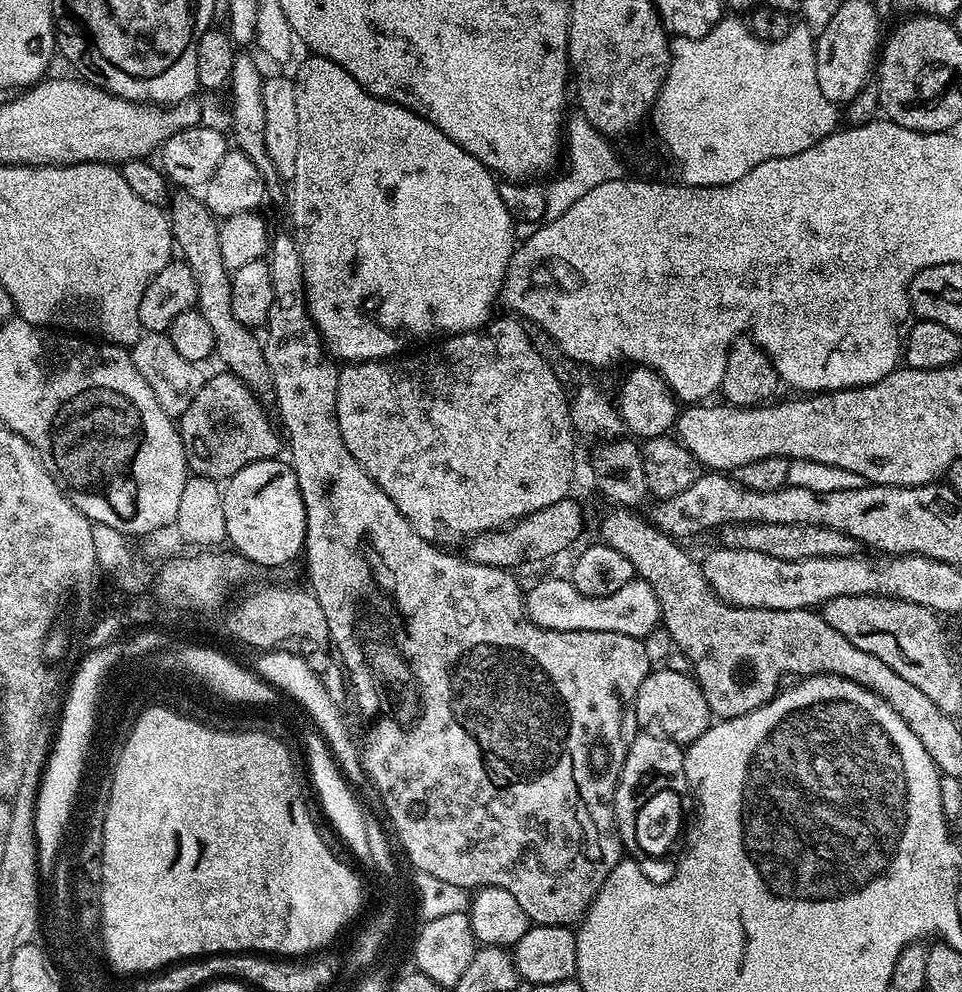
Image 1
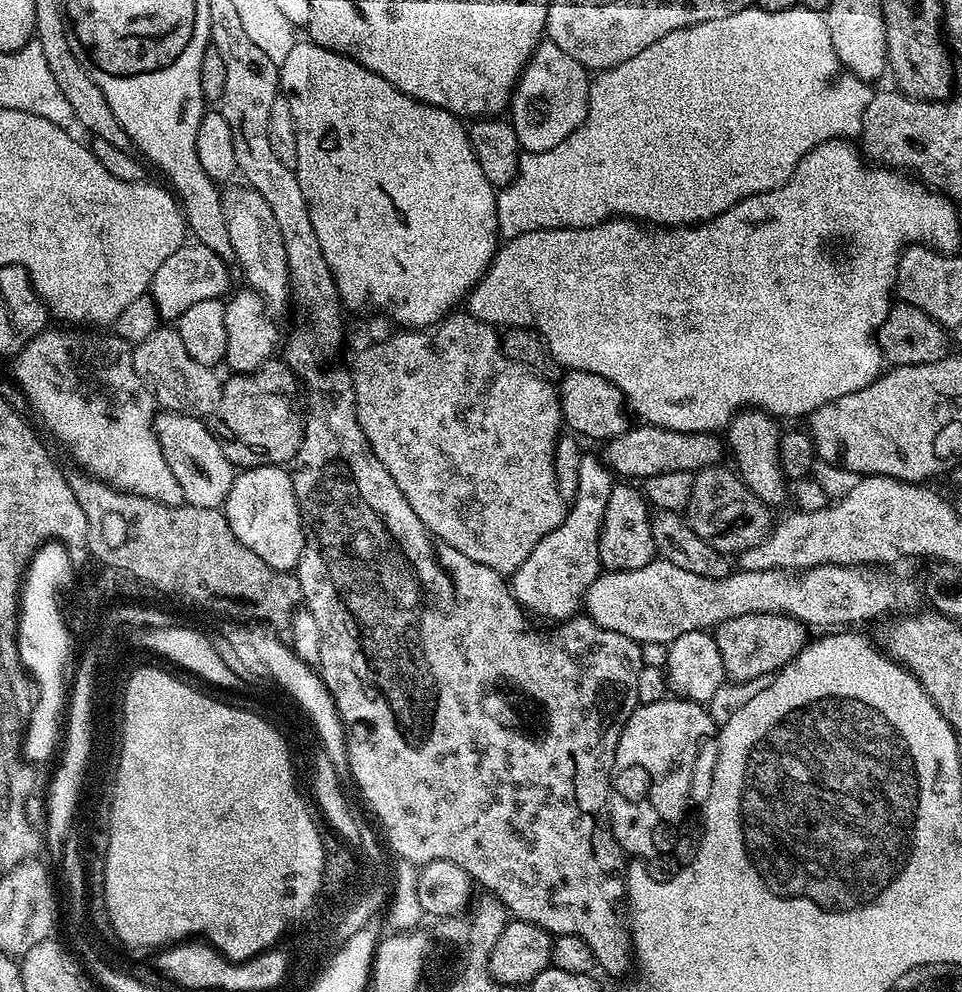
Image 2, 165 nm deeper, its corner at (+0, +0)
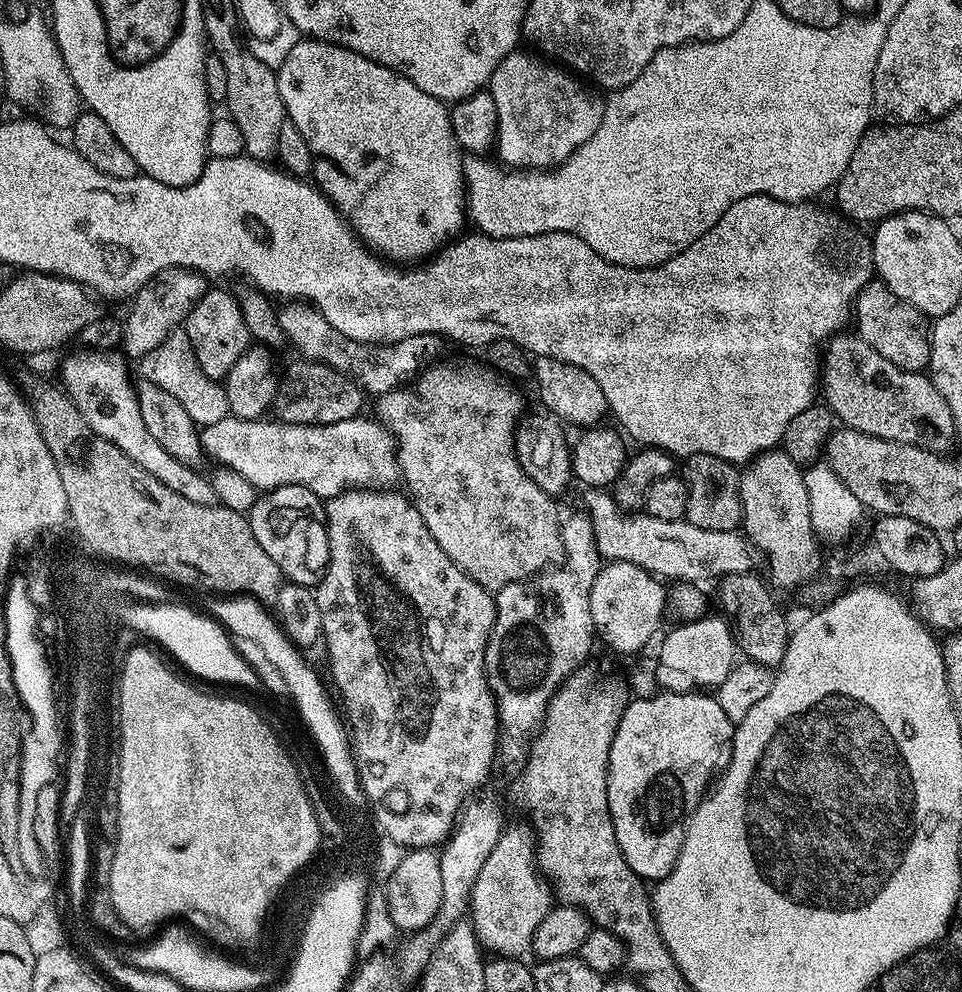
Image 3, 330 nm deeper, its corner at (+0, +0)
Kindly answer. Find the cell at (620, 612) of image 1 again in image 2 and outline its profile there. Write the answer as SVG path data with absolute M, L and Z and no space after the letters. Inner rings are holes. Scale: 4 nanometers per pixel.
M657 558L638 570L625 572L605 571L597 576L588 587L582 601L583 611L589 620L606 630L614 630L637 644L662 643L670 645L684 632L712 630L724 620L738 618L746 614L782 614L801 620L806 626L817 624L820 630L836 630L841 626L860 626L863 620L872 620L875 616L887 617L889 614L908 614L917 607L916 588L908 580L899 580L895 571L880 566L861 566L859 564L823 564L817 568L803 570L758 570L746 572L734 570L720 580L702 578L674 566L669 560Z

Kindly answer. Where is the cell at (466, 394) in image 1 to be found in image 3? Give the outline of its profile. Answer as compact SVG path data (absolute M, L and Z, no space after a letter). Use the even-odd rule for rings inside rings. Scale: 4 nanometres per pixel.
M429 366L416 377L415 380L395 388L393 392L387 392L384 396L379 397L375 401L376 412L375 419L383 424L384 429L392 435L392 439L396 446L396 461L400 467L400 475L402 484L405 484L407 495L415 504L418 514L422 514L422 522L426 522L426 530L430 530L430 534L434 538L434 542L438 542L438 546L442 546L442 550L446 550L446 554L452 561L463 570L467 576L472 578L474 582L478 582L483 588L495 594L500 589L510 586L511 584L519 584L527 581L529 578L535 577L537 574L551 569L553 566L559 565L564 558L564 547L562 546L562 538L560 537L560 529L562 527L562 515L556 509L557 501L553 497L546 494L546 490L542 490L542 486L538 486L526 474L526 470L522 470L522 466L516 457L516 426L522 419L522 413L525 411L524 404L507 388L507 383L501 382L499 379L493 378L487 371L479 372L476 368L436 368L440 366Z

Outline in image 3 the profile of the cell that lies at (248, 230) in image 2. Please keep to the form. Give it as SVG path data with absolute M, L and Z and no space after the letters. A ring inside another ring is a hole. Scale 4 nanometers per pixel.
M288 302L279 309L282 330L288 335L288 344L296 347L305 361L325 364L355 378L365 393L379 398L413 380L440 356L441 337L411 336L396 344L363 344L346 338L342 330L334 330L326 318L307 302Z

